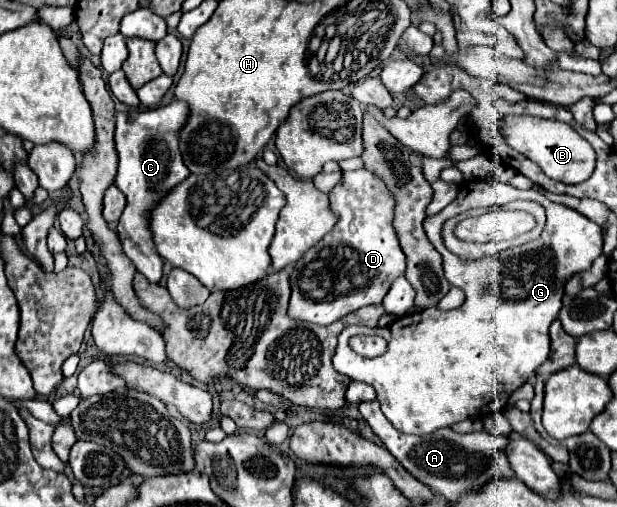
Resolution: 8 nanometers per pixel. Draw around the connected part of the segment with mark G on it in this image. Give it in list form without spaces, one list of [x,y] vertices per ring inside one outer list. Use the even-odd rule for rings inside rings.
[[[495,179],[465,181],[459,189],[457,199],[449,203],[445,209],[441,209],[439,213],[427,217],[423,221],[423,227],[425,227],[429,241],[443,257],[443,269],[445,269],[447,281],[465,291],[463,305],[453,311],[425,309],[421,313],[399,317],[393,321],[393,325],[387,325],[383,329],[379,327],[369,329],[363,325],[347,327],[339,335],[337,353],[333,357],[333,365],[339,373],[351,379],[357,379],[357,381],[365,381],[375,387],[381,411],[391,421],[393,427],[397,427],[403,433],[415,433],[415,435],[433,433],[439,427],[451,427],[457,421],[477,417],[479,413],[487,409],[491,401],[495,399],[507,401],[515,389],[529,383],[535,377],[537,367],[549,355],[549,325],[562,307],[563,287],[567,283],[565,279],[571,279],[575,273],[589,271],[591,263],[601,255],[601,227],[595,221],[587,219],[585,215],[565,205],[551,203],[539,191],[515,189]],[[515,199],[529,199],[545,207],[547,223],[537,241],[531,241],[527,247],[519,247],[519,249],[511,247],[511,251],[503,251],[503,255],[493,255],[493,257],[483,257],[483,259],[473,259],[473,261],[459,259],[457,255],[451,255],[451,251],[447,251],[443,237],[441,237],[441,229],[447,219],[467,209],[487,207],[487,205],[507,205],[509,201],[515,201]],[[355,335],[385,337],[389,343],[387,353],[375,359],[361,357],[349,347],[349,339]]]

